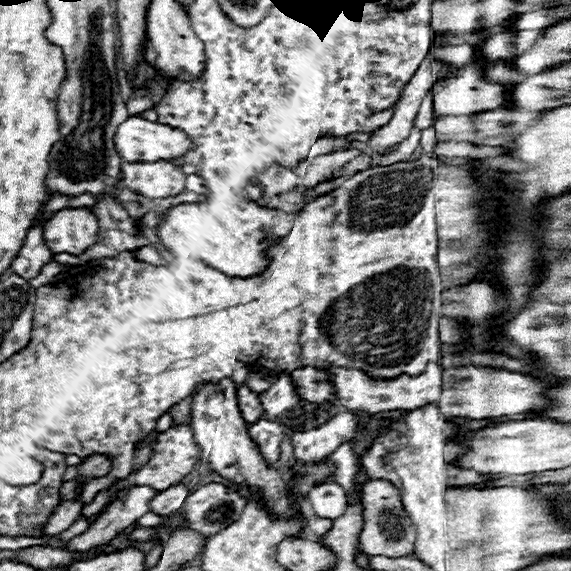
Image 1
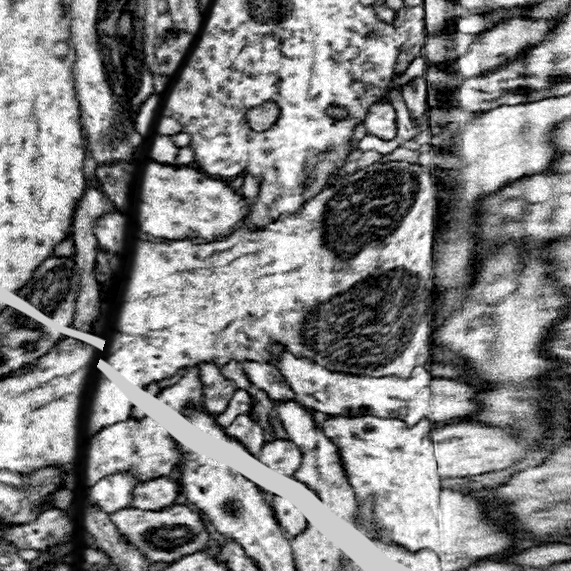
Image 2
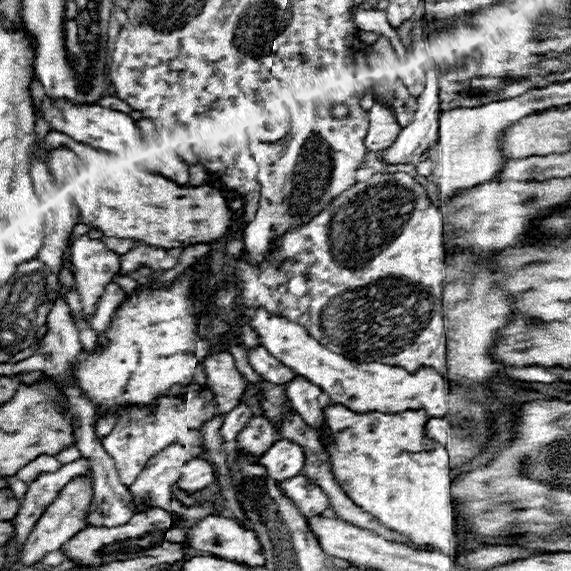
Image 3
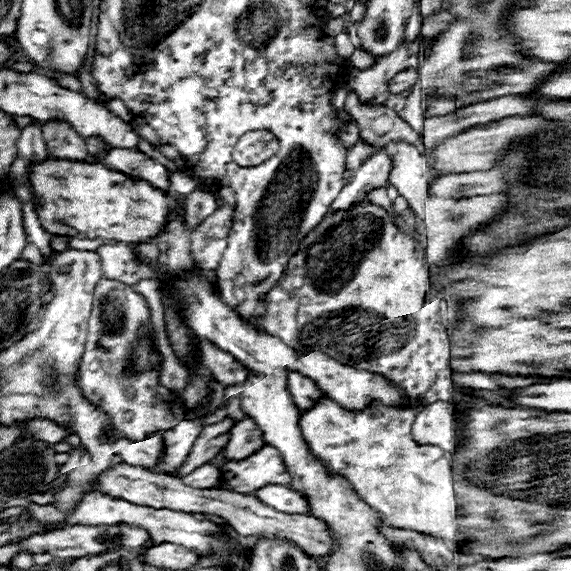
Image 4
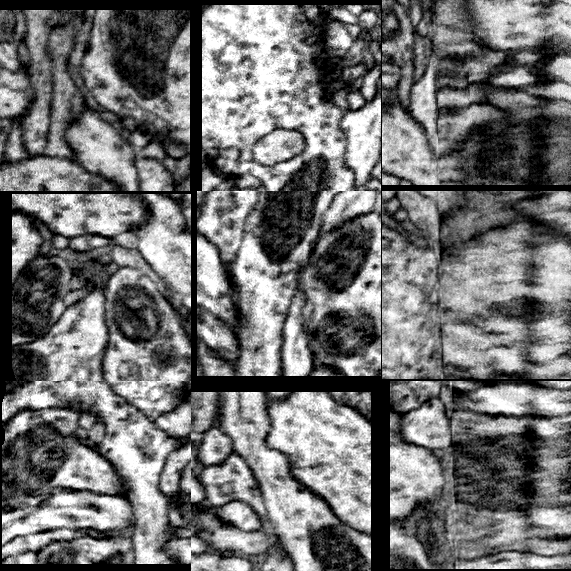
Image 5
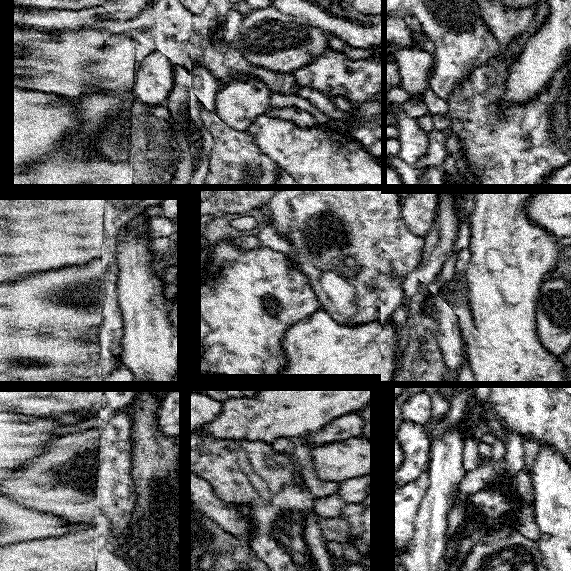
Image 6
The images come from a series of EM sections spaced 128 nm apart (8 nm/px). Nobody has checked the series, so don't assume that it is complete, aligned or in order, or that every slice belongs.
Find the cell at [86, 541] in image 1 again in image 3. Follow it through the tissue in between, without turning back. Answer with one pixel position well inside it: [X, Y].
[154, 485]

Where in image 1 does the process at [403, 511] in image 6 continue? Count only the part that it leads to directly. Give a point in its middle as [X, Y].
[330, 501]

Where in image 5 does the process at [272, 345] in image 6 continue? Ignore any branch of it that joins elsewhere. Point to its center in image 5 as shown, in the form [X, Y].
[370, 294]

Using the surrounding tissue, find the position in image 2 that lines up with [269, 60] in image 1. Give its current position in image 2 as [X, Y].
[275, 28]

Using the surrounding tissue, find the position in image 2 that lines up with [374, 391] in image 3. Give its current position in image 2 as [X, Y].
[356, 397]

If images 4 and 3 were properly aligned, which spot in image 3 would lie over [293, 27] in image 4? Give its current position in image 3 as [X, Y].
[299, 16]

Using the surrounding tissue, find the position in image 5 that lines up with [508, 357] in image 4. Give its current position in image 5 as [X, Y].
[498, 360]

